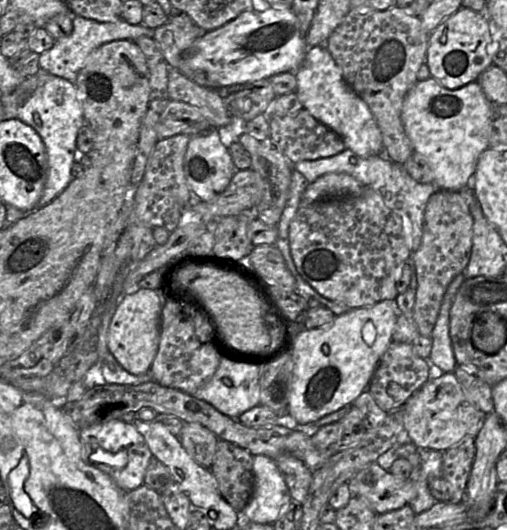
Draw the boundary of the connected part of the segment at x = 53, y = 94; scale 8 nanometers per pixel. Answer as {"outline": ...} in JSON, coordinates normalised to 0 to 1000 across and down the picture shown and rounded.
{"outline":[[[79,134],[77,160],[61,183],[36,208],[32,223],[61,238],[79,255],[93,291],[93,340],[71,392],[110,374],[140,343],[140,315],[152,285],[150,262],[168,234],[164,204],[154,185],[148,157],[126,147]]]}

